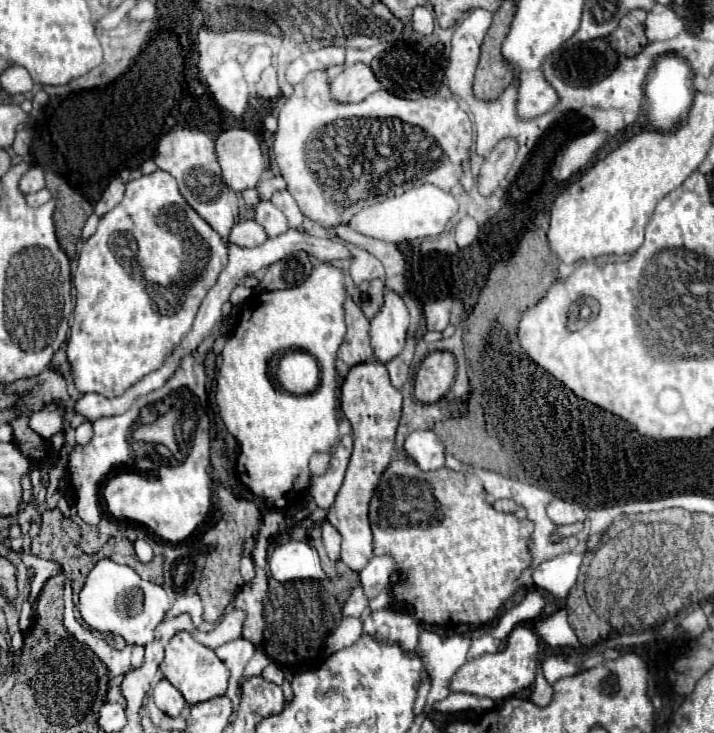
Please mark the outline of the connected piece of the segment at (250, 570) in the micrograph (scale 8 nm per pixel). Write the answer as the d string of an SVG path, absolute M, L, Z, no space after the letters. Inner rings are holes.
M243 555L241 557L241 576L244 580L245 583L250 582L254 576L255 576L255 571L254 571L254 565L252 564L252 560L249 556Z

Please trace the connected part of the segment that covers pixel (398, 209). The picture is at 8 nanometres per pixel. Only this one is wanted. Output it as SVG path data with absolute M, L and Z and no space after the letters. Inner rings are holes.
M421 185L413 187L407 193L399 197L387 197L363 211L359 211L351 221L349 227L353 231L359 231L367 237L389 241L389 243L403 243L417 237L435 237L443 233L445 225L451 221L451 217L457 213L457 201L451 193L441 191L435 185Z

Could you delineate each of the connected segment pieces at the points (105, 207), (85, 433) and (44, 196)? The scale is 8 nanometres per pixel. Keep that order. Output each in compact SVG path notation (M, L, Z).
M115 177L115 179L109 183L109 187L103 191L99 203L95 205L95 215L97 215L97 217L103 217L105 213L109 213L109 211L123 199L123 191L125 191L125 183L123 183L119 177Z
M85 421L85 423L81 423L81 425L75 429L75 433L77 433L77 443L79 443L79 445L85 445L85 443L93 437L93 425L91 425L89 421Z
M47 189L37 191L37 193L33 193L33 195L27 195L27 197L25 197L25 201L27 201L31 207L39 207L39 205L47 203L49 199L51 199L51 193L49 193Z

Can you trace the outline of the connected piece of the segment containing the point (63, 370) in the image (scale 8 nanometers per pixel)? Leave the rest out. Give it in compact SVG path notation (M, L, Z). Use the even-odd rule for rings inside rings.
M63 341L63 345L55 351L55 355L51 357L51 363L49 363L49 367L53 367L57 373L61 373L63 377L67 377L69 375L69 371L71 371L71 367L69 367L69 363L67 363L67 357L65 357L65 347L67 347L67 341Z

